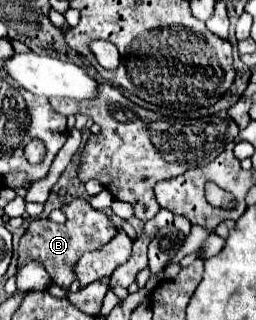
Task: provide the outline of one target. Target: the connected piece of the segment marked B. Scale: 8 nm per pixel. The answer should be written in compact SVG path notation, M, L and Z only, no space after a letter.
M74 200L70 204L66 204L64 208L66 214L66 222L64 224L54 224L46 218L36 218L30 222L26 234L20 238L20 248L18 248L18 266L34 260L40 262L46 272L50 274L52 282L62 286L64 290L70 288L70 284L74 282L74 272L72 266L74 262L86 252L86 250L98 250L102 248L106 242L110 242L116 236L116 226L112 224L112 220L100 212L94 210L86 200Z

